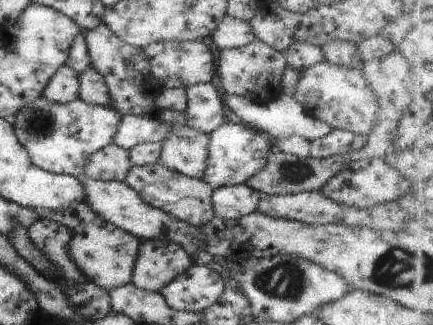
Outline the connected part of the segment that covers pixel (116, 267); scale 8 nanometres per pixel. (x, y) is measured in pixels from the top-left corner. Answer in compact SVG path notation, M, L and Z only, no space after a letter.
M78 202L74 208L66 208L62 212L50 212L46 219L70 230L72 238L68 244L68 256L86 276L86 280L104 289L118 288L131 282L140 248L140 240L136 236L102 220L86 202Z

